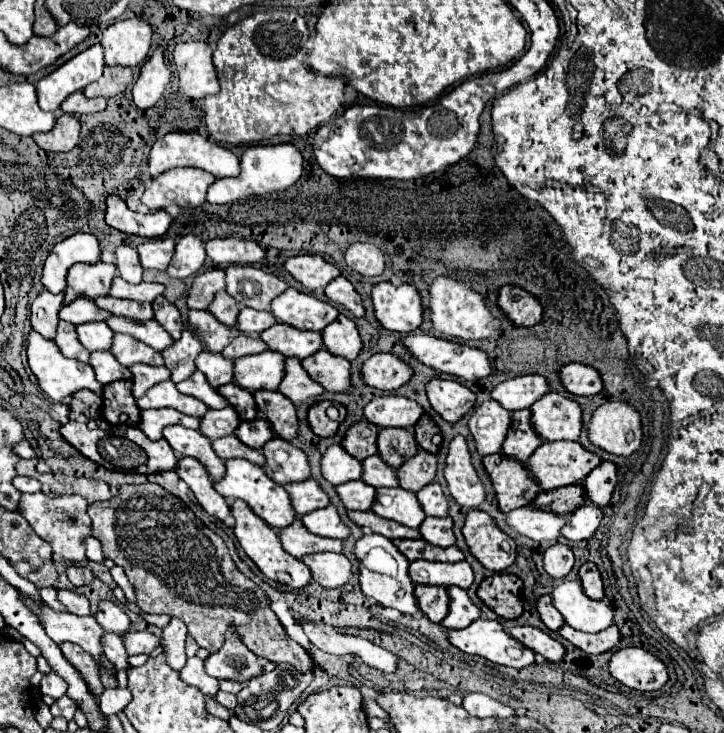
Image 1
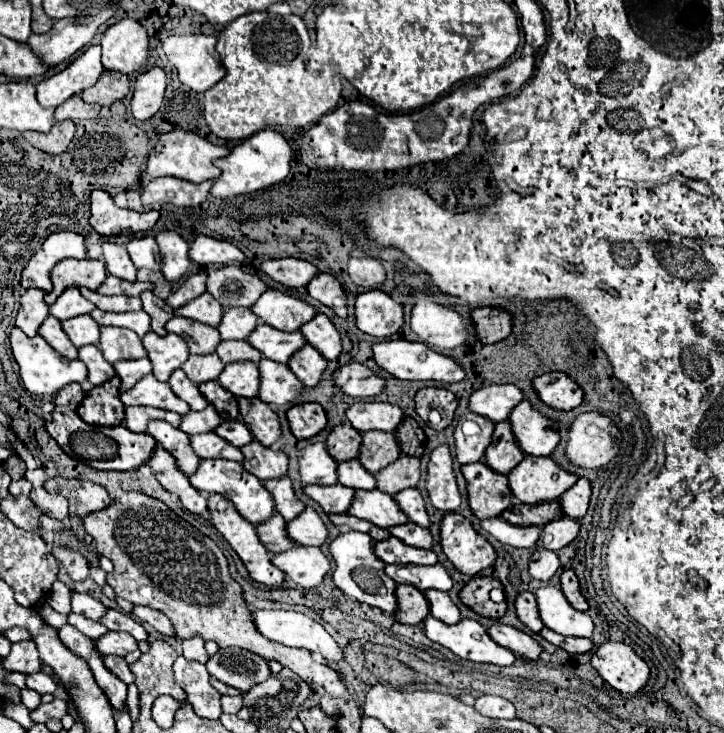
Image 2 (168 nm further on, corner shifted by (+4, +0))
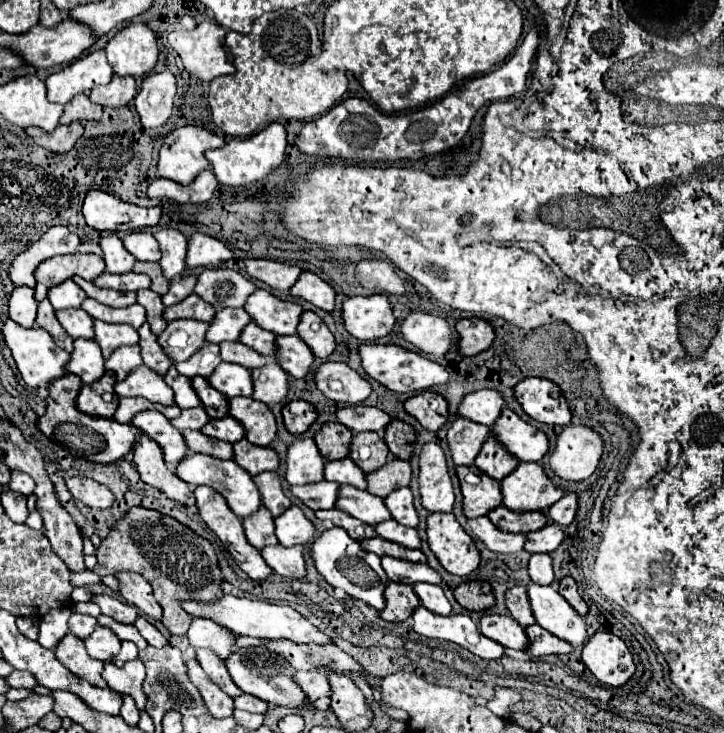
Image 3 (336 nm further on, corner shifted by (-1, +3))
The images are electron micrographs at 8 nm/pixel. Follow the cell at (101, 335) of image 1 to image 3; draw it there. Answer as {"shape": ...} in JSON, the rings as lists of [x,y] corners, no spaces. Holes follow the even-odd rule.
{"shape":[[[60,309],[56,311],[56,317],[60,325],[66,329],[66,333],[74,339],[92,339],[94,329],[92,329],[92,317],[84,309]]]}

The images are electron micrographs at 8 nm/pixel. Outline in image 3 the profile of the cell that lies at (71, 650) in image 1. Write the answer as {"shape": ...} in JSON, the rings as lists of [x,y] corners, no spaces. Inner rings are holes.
{"shape":[[[72,613],[72,617],[68,619],[68,625],[70,625],[70,633],[80,637],[80,639],[86,639],[96,627],[98,627],[98,621],[90,615],[82,615],[82,613]]]}

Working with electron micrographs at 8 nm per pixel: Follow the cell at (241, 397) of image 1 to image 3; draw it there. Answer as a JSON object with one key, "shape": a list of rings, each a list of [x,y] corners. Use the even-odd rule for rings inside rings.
{"shape":[[[192,377],[192,389],[196,391],[200,403],[204,405],[204,411],[212,417],[212,419],[222,419],[228,415],[228,401],[226,397],[222,397],[204,377]]]}

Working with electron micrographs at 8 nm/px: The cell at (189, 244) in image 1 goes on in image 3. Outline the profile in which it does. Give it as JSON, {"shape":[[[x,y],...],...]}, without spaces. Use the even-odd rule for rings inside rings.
{"shape":[[[162,229],[154,233],[156,241],[160,243],[160,251],[162,251],[162,275],[166,279],[174,279],[178,275],[182,275],[182,271],[186,269],[186,237],[176,231],[176,229]]]}

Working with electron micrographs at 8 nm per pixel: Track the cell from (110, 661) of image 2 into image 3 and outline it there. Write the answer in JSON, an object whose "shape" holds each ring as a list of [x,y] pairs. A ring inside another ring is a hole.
{"shape":[[[140,659],[128,661],[122,669],[118,669],[116,665],[110,665],[110,661],[108,661],[106,669],[104,669],[104,679],[112,691],[130,695],[136,701],[136,707],[140,711],[144,711],[144,707],[146,707],[146,695],[142,691],[144,665]]]}

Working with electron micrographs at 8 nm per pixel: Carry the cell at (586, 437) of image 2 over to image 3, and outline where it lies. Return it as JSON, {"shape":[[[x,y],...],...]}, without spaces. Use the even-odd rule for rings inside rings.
{"shape":[[[566,425],[556,441],[556,449],[550,453],[550,467],[554,475],[558,475],[560,479],[576,483],[588,479],[594,473],[600,457],[602,457],[602,439],[598,433],[594,433],[584,425]]]}

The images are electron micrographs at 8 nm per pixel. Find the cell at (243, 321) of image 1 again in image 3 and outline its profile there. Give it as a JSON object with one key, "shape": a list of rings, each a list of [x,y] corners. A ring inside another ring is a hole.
{"shape":[[[220,309],[206,331],[206,341],[216,345],[222,341],[236,341],[248,323],[250,315],[244,313],[244,309]]]}

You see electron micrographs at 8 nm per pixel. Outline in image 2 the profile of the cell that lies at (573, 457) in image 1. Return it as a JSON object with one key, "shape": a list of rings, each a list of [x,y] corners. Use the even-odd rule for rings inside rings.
{"shape":[[[525,456],[509,474],[509,486],[513,496],[525,504],[537,504],[545,500],[557,500],[563,492],[569,490],[577,482],[577,474],[561,468],[551,456]]]}

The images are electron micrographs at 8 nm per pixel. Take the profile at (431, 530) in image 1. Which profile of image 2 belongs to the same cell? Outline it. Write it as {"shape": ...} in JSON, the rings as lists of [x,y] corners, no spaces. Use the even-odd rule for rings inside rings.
{"shape":[[[401,524],[399,528],[389,528],[391,536],[403,540],[405,544],[409,546],[415,546],[415,548],[431,548],[433,546],[433,536],[431,536],[431,530],[429,528],[423,528],[423,526],[417,526],[417,524]]]}

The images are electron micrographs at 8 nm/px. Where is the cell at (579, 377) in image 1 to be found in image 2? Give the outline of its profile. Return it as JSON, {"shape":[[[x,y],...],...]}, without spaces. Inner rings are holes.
{"shape":[[[547,372],[533,380],[539,398],[559,410],[573,410],[583,402],[581,386],[565,372]]]}

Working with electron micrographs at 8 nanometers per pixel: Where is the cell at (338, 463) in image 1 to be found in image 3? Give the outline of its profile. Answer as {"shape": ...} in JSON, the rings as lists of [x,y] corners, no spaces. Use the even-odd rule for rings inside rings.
{"shape":[[[298,439],[286,451],[286,481],[290,485],[322,481],[324,457],[318,453],[314,439]]]}

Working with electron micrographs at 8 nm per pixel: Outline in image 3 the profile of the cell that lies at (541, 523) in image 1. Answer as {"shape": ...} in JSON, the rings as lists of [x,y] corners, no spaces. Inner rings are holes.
{"shape":[[[488,517],[468,519],[468,525],[474,531],[474,535],[486,545],[486,549],[494,553],[512,555],[512,553],[518,553],[524,545],[522,533],[502,533],[500,529],[494,529],[494,525],[490,525]]]}

